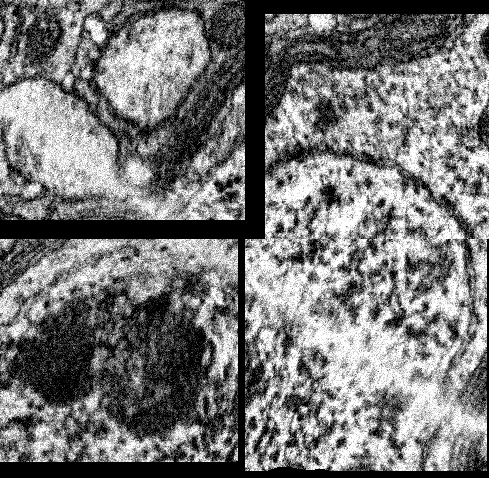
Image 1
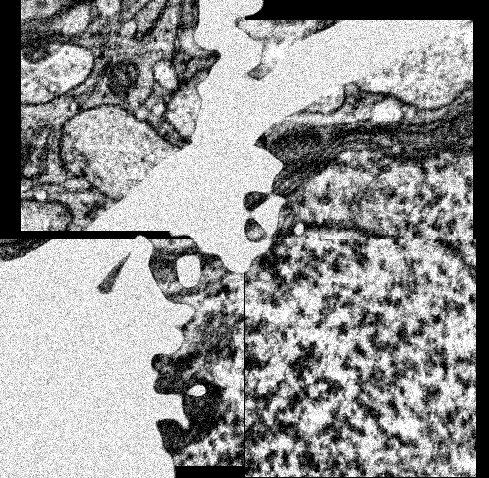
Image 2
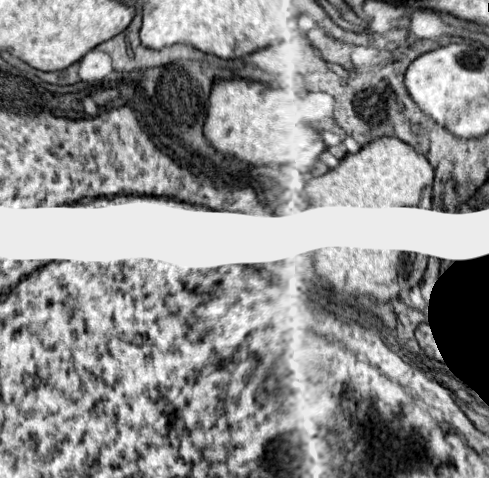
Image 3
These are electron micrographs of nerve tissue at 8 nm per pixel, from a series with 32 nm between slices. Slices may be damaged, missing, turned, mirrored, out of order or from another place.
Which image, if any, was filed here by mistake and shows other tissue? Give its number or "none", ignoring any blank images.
none

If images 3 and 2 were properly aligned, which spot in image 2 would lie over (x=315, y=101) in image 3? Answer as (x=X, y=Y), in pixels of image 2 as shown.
(x=166, y=71)

